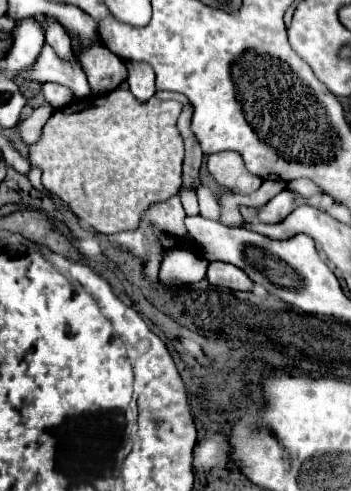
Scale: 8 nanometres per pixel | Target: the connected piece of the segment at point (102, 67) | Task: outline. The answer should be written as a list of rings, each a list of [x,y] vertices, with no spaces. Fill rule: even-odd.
[[[99,43],[79,49],[77,57],[93,93],[111,93],[127,79],[125,63]]]

